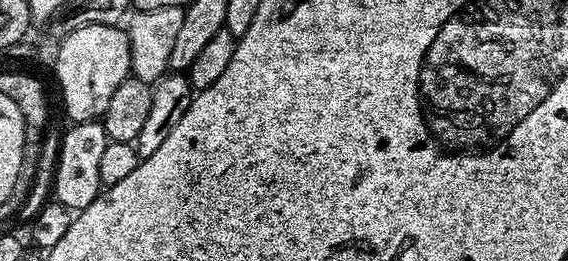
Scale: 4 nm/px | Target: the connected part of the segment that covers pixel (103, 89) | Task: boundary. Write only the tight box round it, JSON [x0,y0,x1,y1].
[56,25,132,122]

